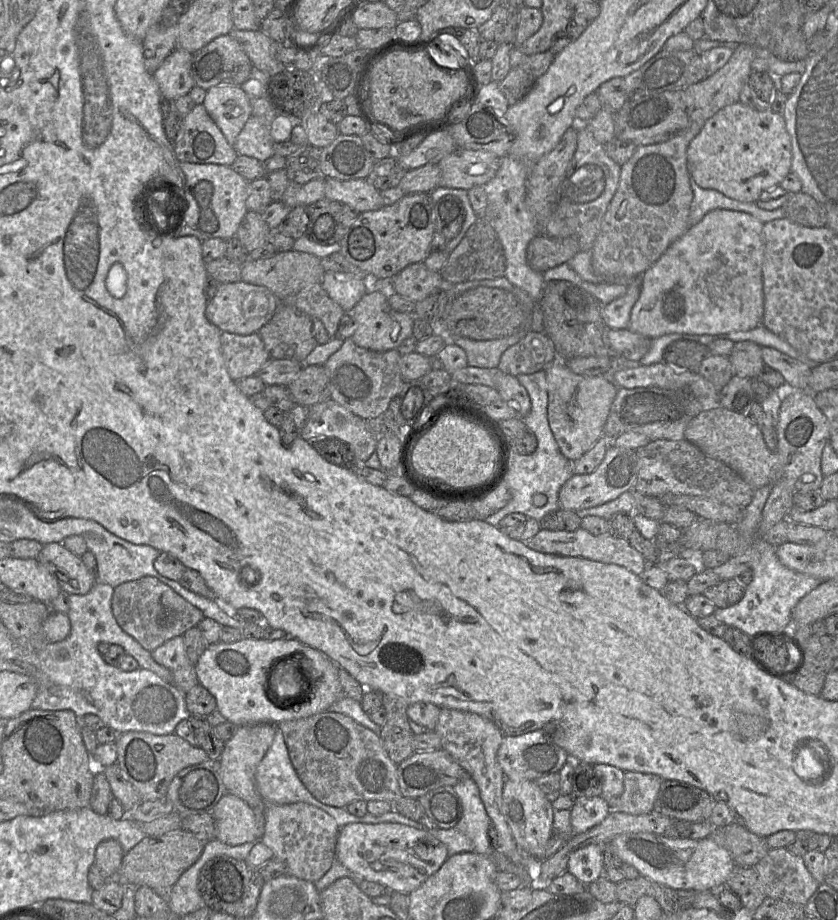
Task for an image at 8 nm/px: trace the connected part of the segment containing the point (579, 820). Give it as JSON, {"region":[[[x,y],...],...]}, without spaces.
{"region":[[[602,796],[574,800],[570,815],[572,835],[584,833],[599,825],[610,812],[611,809]]]}

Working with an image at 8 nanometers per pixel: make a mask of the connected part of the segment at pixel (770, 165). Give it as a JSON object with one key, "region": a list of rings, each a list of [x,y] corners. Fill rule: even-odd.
{"region":[[[740,101],[726,106],[707,120],[687,149],[688,172],[698,186],[713,189],[728,198],[756,203],[764,191],[776,188],[791,171],[792,145],[785,120],[772,110],[756,110]]]}

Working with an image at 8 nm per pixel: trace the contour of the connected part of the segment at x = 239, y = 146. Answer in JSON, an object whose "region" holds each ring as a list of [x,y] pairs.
{"region":[[[251,115],[233,145],[238,155],[253,157],[260,162],[274,154],[274,141],[269,128]]]}

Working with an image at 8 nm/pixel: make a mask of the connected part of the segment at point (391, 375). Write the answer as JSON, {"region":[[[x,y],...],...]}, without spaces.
{"region":[[[345,339],[341,348],[324,364],[330,381],[330,399],[363,419],[380,419],[406,382],[401,375],[400,359],[397,349],[376,352],[357,346],[351,339]]]}

